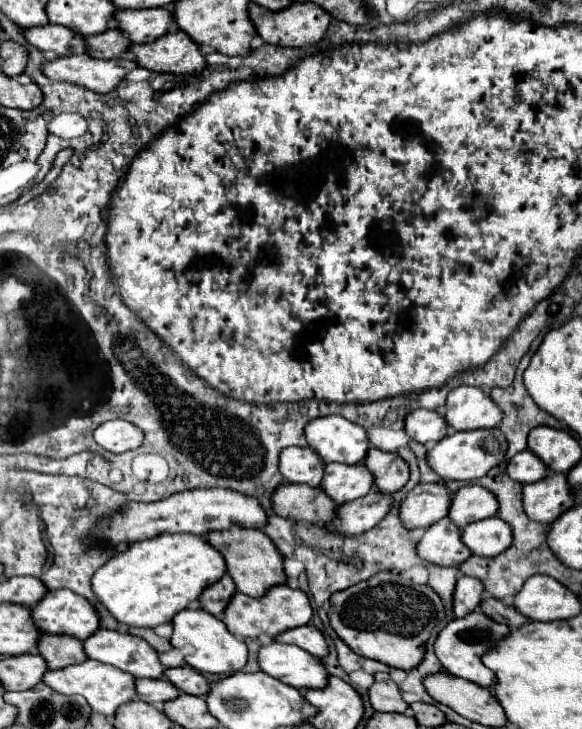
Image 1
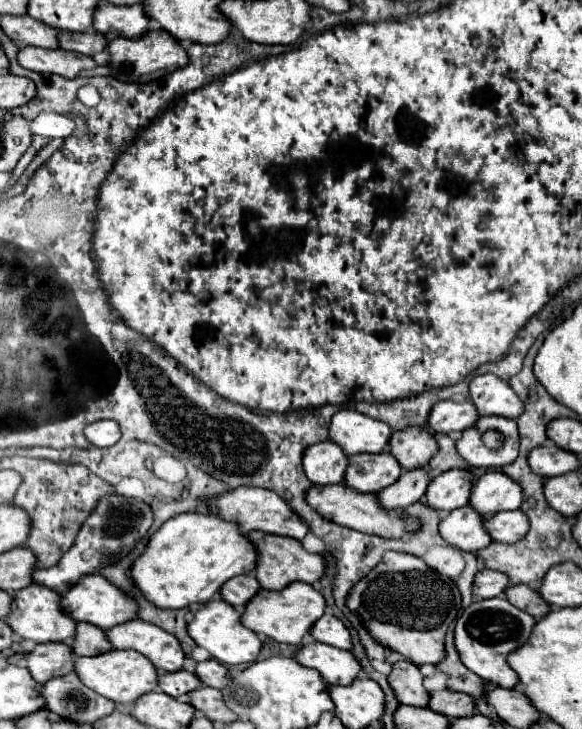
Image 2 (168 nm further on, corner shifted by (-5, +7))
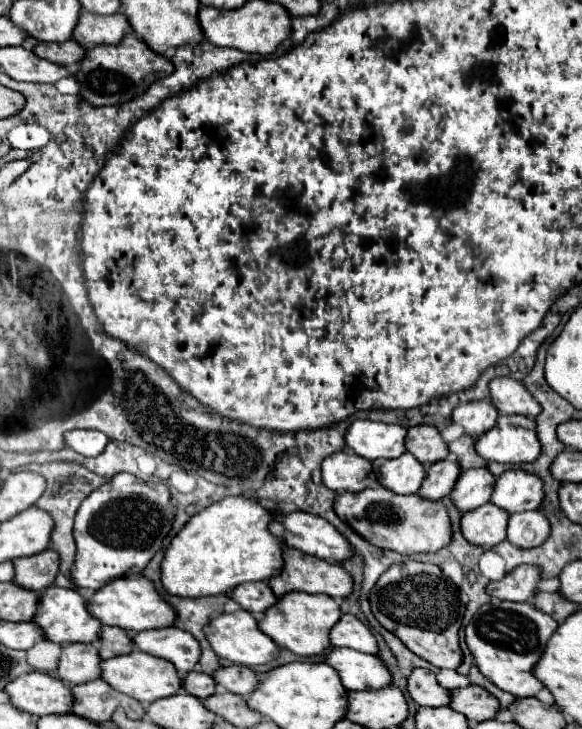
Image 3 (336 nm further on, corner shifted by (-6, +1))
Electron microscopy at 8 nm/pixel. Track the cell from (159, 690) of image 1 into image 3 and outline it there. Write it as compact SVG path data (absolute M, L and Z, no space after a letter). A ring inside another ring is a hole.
M190 671L186 677L184 677L184 689L192 695L198 695L200 699L208 699L210 695L216 693L216 681L212 675L206 675L206 673L196 673L196 671Z

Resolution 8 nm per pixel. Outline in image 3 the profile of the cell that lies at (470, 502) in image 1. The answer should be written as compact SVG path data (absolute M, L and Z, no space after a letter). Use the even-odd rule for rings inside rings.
M512 469L498 477L490 501L508 513L520 513L538 509L542 499L544 499L542 479L534 473Z

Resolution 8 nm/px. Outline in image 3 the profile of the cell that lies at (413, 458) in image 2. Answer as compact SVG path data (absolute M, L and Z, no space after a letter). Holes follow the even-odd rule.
M432 425L410 427L406 435L406 451L412 453L424 465L430 465L448 457L448 445L444 443L440 431Z

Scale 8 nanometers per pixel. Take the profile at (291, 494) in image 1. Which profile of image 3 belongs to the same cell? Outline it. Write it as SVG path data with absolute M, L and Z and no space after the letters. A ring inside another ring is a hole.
M376 485L360 493L342 493L336 497L334 509L358 535L380 549L390 549L404 555L436 553L452 541L452 521L442 501L424 499L420 495L398 495Z

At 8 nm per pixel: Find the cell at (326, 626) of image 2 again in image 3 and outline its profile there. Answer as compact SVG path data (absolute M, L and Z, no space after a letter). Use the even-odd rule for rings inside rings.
M350 613L342 615L342 619L334 625L330 641L334 647L350 647L362 653L378 653L374 633L356 615Z

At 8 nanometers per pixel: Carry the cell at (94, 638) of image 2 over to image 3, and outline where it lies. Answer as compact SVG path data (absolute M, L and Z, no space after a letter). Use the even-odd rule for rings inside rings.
M104 627L100 635L100 657L110 659L118 655L128 655L134 651L134 643L128 631L120 631L120 627Z

